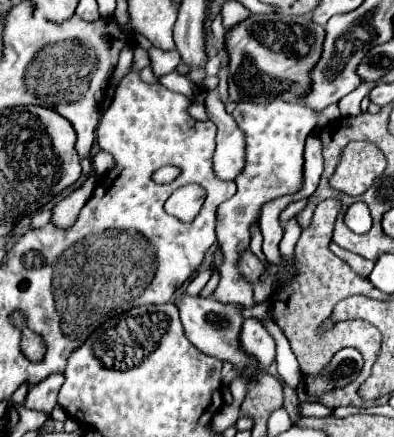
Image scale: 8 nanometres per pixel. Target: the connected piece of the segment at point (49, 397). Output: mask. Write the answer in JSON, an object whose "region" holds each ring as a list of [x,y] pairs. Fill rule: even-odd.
{"region":[[[62,373],[48,375],[44,381],[30,387],[24,405],[28,409],[38,409],[38,411],[44,411],[50,415],[50,411],[56,407],[56,399],[58,399],[58,391],[60,391],[62,383],[64,383]]]}

